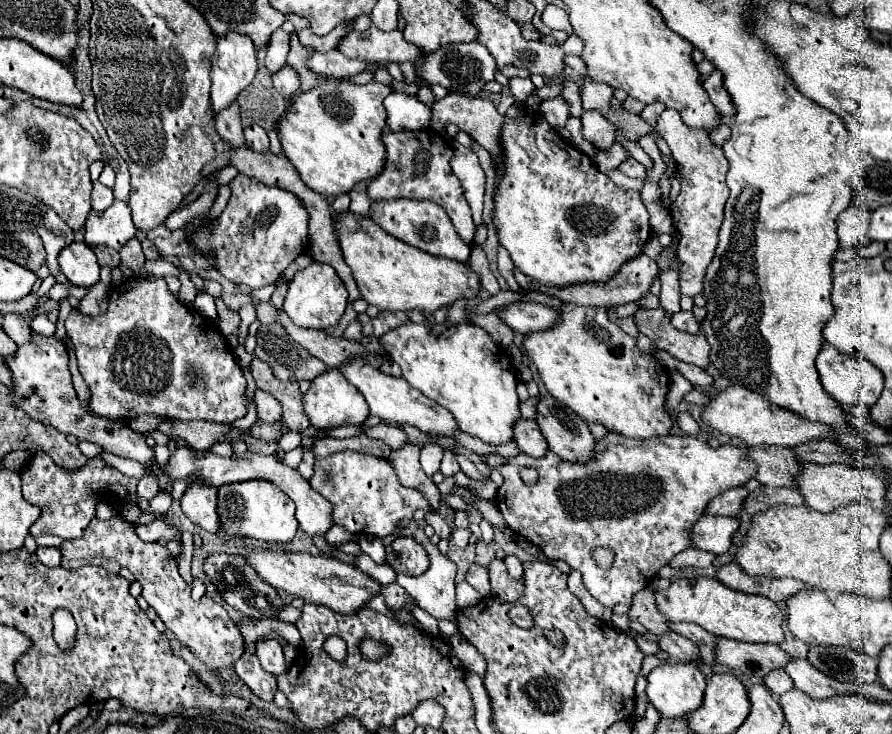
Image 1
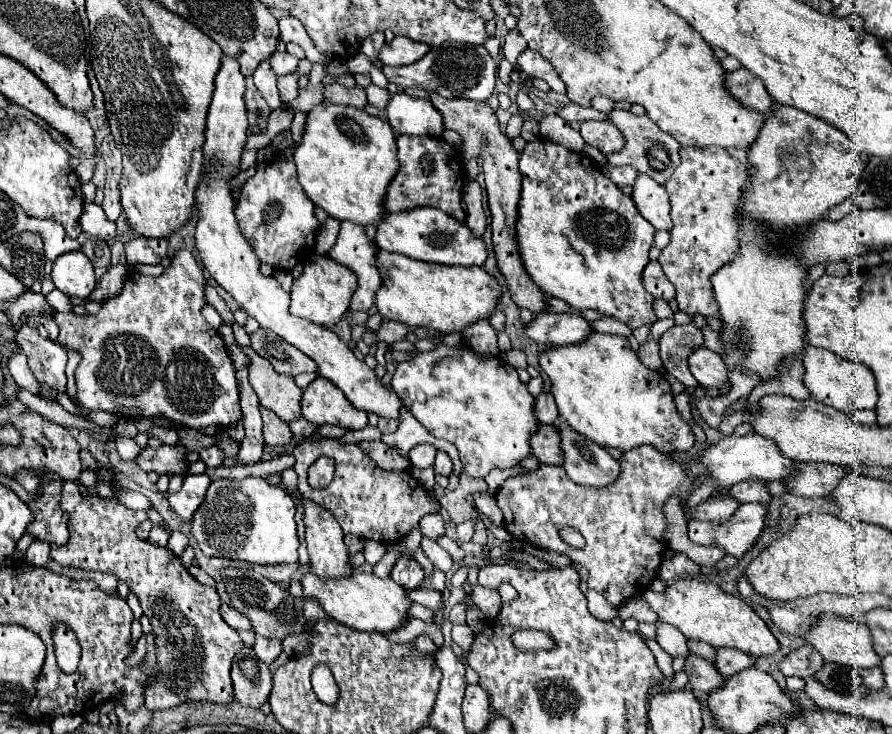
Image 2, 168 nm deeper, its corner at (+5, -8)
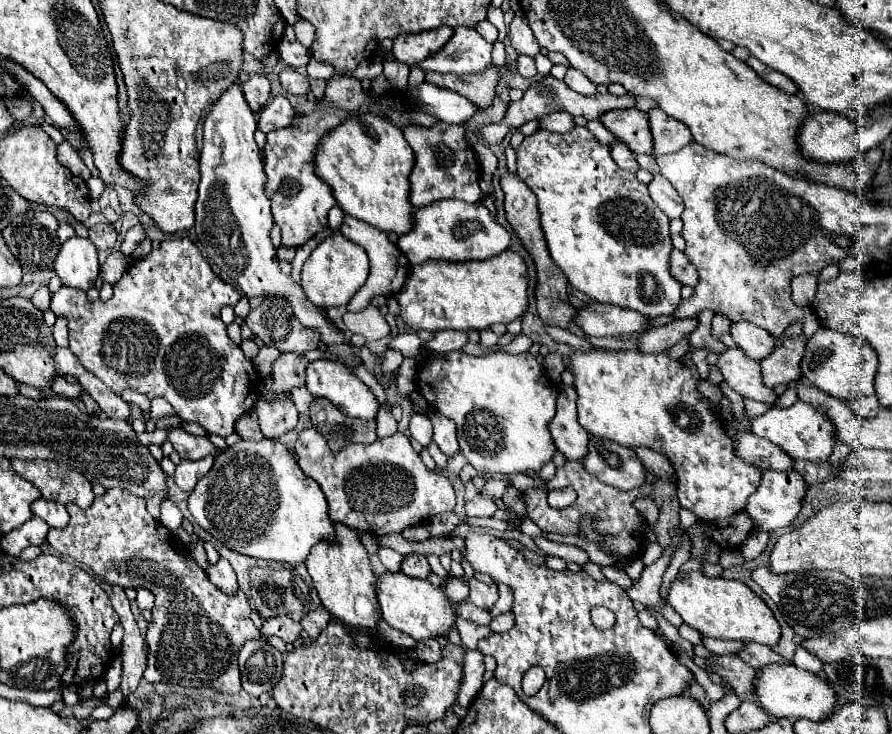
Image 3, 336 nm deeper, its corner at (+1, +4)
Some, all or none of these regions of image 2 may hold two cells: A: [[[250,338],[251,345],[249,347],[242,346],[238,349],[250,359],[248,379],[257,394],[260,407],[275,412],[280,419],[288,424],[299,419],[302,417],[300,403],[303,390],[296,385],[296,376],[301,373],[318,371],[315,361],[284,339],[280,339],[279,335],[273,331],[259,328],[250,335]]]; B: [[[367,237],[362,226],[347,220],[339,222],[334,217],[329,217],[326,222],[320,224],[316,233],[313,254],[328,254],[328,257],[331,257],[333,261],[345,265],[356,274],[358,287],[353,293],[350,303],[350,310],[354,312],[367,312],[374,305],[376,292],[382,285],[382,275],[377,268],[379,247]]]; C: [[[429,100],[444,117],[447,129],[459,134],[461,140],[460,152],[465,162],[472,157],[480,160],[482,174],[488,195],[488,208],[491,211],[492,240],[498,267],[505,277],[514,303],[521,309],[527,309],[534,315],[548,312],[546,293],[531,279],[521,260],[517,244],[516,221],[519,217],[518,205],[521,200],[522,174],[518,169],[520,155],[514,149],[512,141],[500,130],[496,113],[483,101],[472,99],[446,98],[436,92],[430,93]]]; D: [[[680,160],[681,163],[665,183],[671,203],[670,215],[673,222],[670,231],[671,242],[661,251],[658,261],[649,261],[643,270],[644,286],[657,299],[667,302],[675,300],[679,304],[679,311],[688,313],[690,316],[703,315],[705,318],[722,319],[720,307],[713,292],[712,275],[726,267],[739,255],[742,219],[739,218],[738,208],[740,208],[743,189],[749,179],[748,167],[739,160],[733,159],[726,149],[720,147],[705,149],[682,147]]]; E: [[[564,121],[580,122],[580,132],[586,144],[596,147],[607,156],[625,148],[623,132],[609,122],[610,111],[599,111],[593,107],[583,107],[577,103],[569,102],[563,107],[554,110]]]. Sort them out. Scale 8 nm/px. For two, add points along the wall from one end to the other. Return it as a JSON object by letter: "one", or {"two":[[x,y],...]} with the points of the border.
{"A":{"two":[[249,346],[266,358],[276,370],[284,374],[290,374],[295,378]]},"B":{"two":[[340,222],[334,245],[328,253]]},"C":"one","D":{"two":[[658,261],[664,275],[675,287],[675,299]]},"E":{"two":[[607,120],[589,119],[580,122]]}}

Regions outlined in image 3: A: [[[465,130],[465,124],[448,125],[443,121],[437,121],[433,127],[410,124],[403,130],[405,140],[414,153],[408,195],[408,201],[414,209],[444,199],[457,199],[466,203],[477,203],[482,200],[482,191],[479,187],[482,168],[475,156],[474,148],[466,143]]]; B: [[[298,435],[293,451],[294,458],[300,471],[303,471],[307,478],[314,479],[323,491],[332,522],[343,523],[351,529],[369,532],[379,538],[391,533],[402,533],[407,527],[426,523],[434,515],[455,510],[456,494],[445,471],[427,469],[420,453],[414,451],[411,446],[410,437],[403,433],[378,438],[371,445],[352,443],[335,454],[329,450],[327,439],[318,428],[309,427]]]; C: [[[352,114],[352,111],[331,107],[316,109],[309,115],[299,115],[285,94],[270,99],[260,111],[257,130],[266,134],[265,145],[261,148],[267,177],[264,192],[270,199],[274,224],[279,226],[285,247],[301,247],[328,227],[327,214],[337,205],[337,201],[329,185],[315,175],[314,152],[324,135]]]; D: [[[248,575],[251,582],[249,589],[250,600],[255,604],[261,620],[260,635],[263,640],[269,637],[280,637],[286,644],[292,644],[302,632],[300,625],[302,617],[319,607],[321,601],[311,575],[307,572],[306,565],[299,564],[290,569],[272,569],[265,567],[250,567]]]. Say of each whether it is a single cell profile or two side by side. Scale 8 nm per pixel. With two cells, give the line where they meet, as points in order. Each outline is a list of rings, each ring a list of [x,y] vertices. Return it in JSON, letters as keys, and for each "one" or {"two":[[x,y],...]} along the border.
{"A":"one","B":"one","C":{"two":[[297,113],[286,126],[265,133]]},"D":{"two":[[263,620],[284,614],[299,622]]}}

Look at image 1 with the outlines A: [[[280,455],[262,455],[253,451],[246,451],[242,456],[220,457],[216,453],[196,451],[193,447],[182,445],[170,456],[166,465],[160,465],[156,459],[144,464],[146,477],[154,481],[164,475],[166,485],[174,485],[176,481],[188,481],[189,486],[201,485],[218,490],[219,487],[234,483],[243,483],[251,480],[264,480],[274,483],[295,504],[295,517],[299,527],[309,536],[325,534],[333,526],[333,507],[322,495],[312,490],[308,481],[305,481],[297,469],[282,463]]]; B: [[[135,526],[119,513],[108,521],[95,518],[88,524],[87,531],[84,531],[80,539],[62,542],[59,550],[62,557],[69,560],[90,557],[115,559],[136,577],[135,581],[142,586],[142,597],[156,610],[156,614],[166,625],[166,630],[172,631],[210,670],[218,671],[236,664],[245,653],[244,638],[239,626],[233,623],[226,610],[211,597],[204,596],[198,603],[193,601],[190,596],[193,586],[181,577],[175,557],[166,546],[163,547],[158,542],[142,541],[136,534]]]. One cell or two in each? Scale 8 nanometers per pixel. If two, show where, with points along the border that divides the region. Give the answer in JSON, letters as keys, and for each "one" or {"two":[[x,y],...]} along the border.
{"A":"one","B":"one"}

